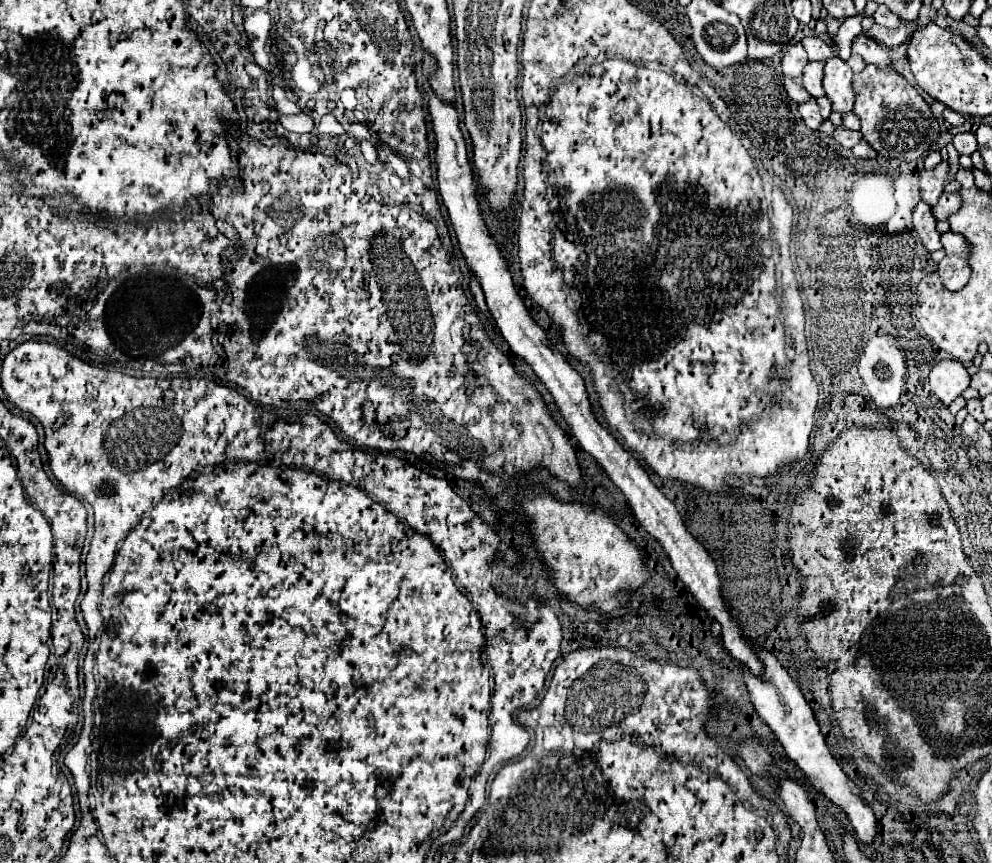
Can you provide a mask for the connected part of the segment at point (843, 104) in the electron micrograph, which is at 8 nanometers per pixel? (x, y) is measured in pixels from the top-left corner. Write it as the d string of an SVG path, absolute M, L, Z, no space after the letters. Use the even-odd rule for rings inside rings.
M833 56L825 62L823 74L823 90L825 96L831 100L831 110L839 114L847 114L853 110L855 94L851 88L851 68L841 58Z

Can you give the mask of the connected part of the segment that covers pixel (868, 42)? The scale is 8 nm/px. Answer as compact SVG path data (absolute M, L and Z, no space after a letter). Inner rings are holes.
M857 36L853 40L853 48L851 48L853 54L861 56L867 64L875 64L879 70L887 70L891 66L891 58L889 54L885 52L885 48L871 40L871 38L865 38L865 36Z

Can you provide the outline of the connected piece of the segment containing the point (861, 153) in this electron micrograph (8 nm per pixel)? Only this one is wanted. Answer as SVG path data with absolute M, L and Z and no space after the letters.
M861 140L859 144L855 144L851 150L853 150L853 154L855 154L857 158L875 158L875 156L877 156L877 152L875 152L865 140Z

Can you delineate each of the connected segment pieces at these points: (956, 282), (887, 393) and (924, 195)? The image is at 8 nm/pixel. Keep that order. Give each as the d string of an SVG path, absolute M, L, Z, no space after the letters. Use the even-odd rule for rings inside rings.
M955 232L941 234L941 244L945 248L945 258L937 266L937 274L941 278L941 284L947 290L957 292L969 282L969 276L971 276L971 270L967 264L969 250L967 250L965 238Z
M873 336L863 354L859 356L859 378L865 384L867 390L867 398L871 398L875 402L875 406L879 408L895 408L899 404L899 400L907 400L907 380L909 370L907 370L907 362L905 362L905 350L901 348L901 344L897 344L891 336Z
M939 162L931 170L919 172L919 186L921 186L921 200L929 206L935 206L943 188L945 188L945 176L947 176L947 162Z

